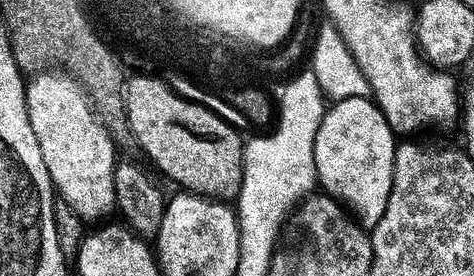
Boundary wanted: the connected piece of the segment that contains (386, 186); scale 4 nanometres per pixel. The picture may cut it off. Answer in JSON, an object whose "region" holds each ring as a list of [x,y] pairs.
{"region":[[[344,99],[332,107],[315,138],[317,179],[329,197],[352,209],[364,229],[373,230],[386,214],[393,190],[396,133],[373,99]]]}

